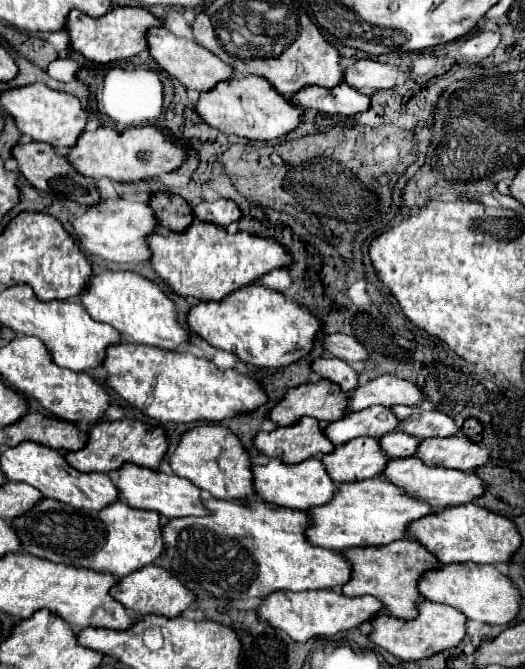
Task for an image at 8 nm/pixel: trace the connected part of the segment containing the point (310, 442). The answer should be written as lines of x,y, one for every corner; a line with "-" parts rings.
304,417
292,427
278,427
272,433
262,431
256,435
254,443
264,455
286,463
302,463
334,451
330,439
322,435
322,423
312,417

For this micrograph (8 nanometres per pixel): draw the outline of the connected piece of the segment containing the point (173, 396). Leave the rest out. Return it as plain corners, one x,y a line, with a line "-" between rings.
120,343
106,351
106,363
102,369
108,373
108,385
128,403
138,407
150,419
158,423
216,423
224,419
232,419
236,415
252,413
268,401
266,391
254,377
246,377
234,369
218,369
212,361
200,359
192,353
184,351
164,351
158,347
134,345
134,343

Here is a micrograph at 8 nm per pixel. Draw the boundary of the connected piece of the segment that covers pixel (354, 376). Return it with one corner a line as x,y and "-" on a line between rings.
320,357
312,363
312,369
320,373
324,379
330,379
332,383
338,383
344,393
354,391
358,387
358,373
342,359
332,357

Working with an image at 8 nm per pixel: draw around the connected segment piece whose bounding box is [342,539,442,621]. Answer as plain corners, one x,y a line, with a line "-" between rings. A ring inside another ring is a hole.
402,539
400,543
390,543
386,547
354,547
344,551
346,559
352,563
352,577
346,587
342,587
342,593
348,597
358,597
358,595
372,595
378,597
384,607
402,619
416,619
418,611
416,605
420,601
418,593
418,581
426,571
440,569
442,563
428,553
418,541
414,539

